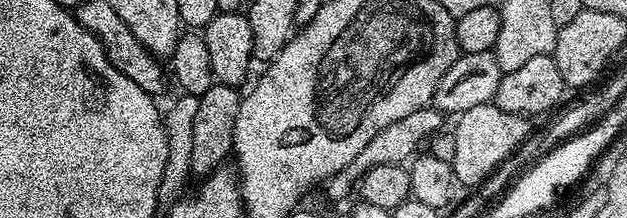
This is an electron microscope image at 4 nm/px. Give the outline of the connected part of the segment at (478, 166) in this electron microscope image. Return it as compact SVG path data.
M493 102L476 104L476 108L468 108L468 112L457 115L455 122L458 123L452 127L452 133L456 140L456 156L452 165L460 184L468 188L478 185L481 187L490 178L489 174L509 154L511 157L517 151L518 145L532 133L531 119L527 115L504 112L504 108L494 105Z

